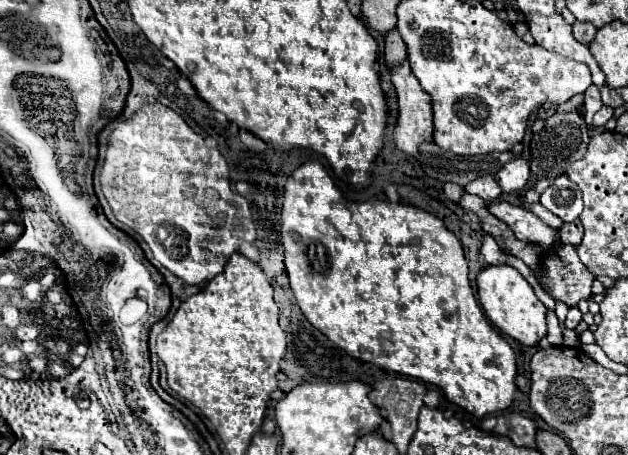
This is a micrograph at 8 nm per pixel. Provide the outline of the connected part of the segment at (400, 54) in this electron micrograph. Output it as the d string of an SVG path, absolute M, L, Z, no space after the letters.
M392 29L392 33L388 33L384 39L386 39L384 57L386 57L386 63L388 63L390 67L394 67L396 63L400 63L400 61L404 61L404 59L408 57L408 53L406 53L406 43L402 41L402 37L400 37L400 33L398 33L396 29Z

